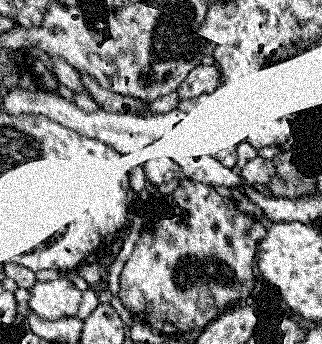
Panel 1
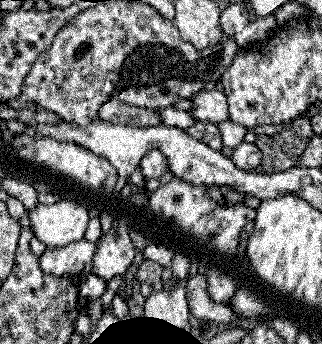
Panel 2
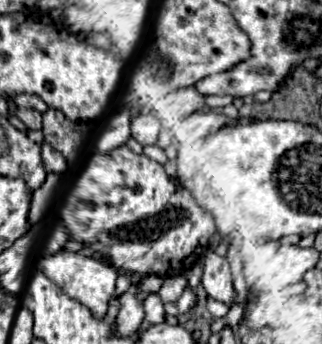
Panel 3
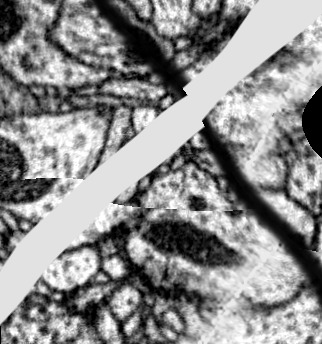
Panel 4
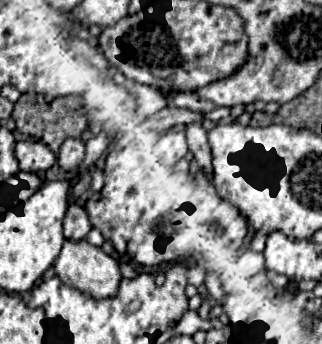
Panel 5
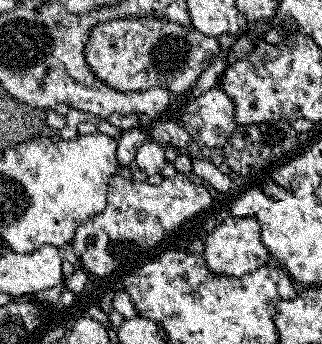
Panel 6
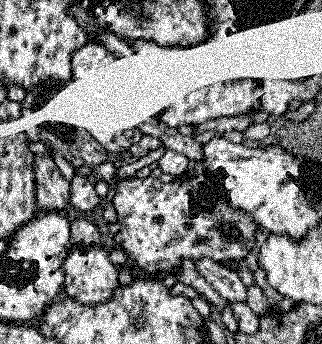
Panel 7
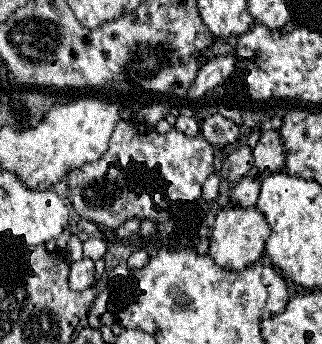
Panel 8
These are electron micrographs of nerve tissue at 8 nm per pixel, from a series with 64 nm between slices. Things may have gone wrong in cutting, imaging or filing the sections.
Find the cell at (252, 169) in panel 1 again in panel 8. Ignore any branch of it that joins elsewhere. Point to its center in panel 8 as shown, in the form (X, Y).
(237, 165)

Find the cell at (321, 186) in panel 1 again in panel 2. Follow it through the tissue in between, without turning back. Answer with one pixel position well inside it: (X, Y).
(313, 155)

